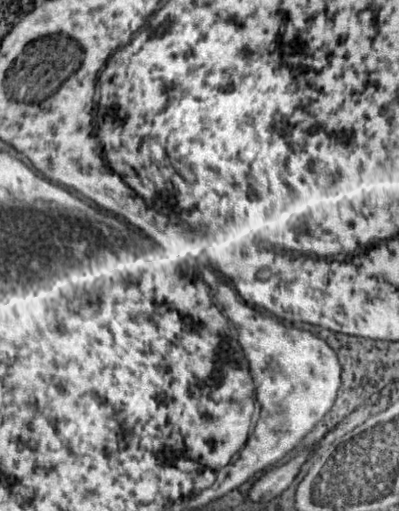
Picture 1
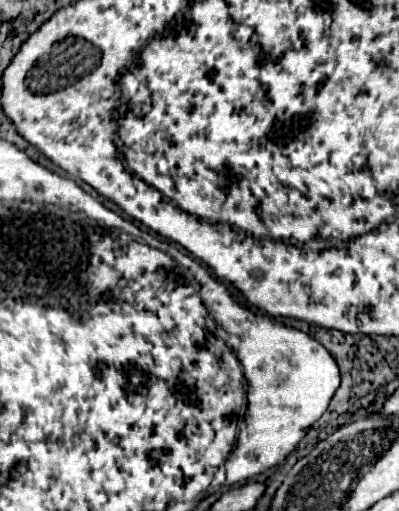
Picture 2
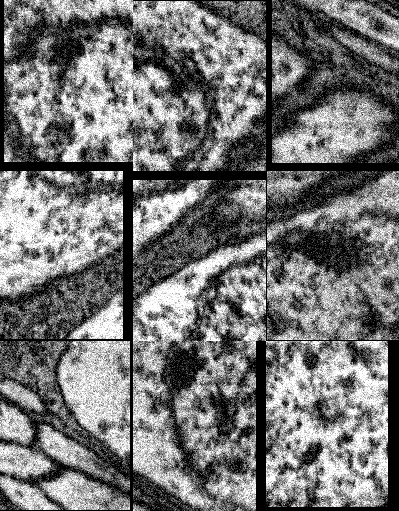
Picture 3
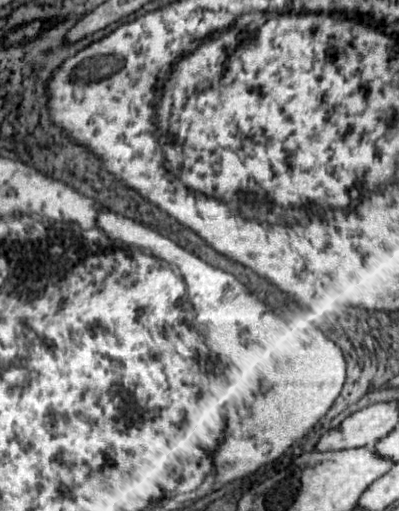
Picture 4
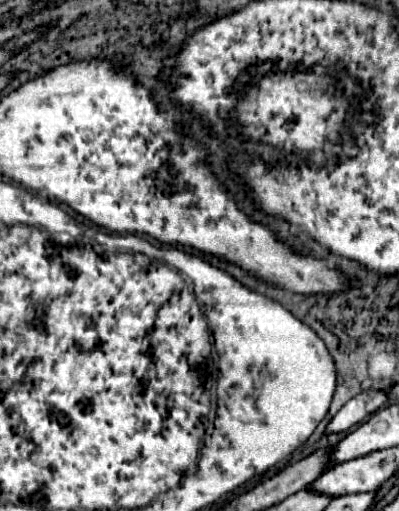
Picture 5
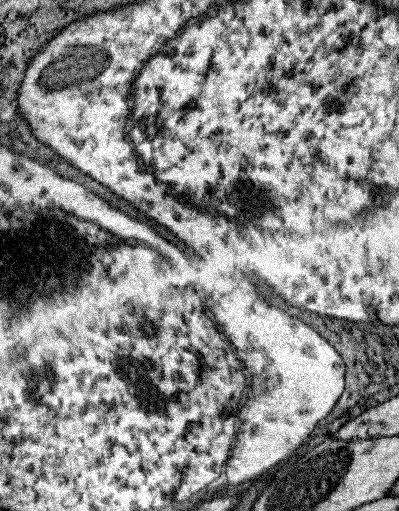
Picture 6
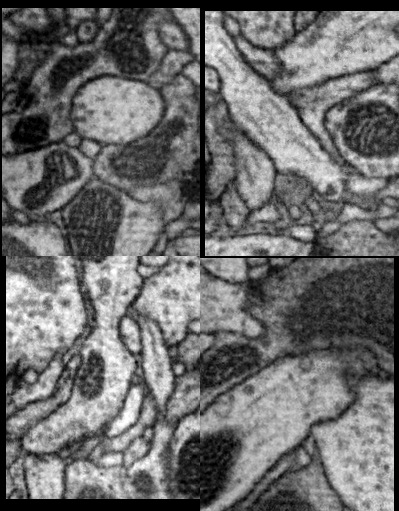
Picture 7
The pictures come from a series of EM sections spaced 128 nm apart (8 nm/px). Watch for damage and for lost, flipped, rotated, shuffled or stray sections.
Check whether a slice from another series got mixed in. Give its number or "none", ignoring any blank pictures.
7

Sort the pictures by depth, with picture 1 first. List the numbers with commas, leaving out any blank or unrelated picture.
1, 2, 6, 4, 3, 5

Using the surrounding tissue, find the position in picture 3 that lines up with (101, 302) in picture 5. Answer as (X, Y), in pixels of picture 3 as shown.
(298, 301)

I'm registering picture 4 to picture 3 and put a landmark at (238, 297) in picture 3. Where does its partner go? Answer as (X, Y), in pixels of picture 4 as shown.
(155, 293)

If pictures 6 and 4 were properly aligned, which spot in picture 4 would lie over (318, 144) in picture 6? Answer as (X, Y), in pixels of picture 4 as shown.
(318, 147)

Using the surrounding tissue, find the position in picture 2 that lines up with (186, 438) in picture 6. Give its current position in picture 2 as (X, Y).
(181, 440)

